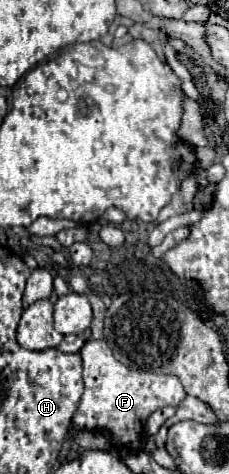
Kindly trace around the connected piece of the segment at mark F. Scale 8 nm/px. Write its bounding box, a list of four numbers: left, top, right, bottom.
[73,340,187,448]

